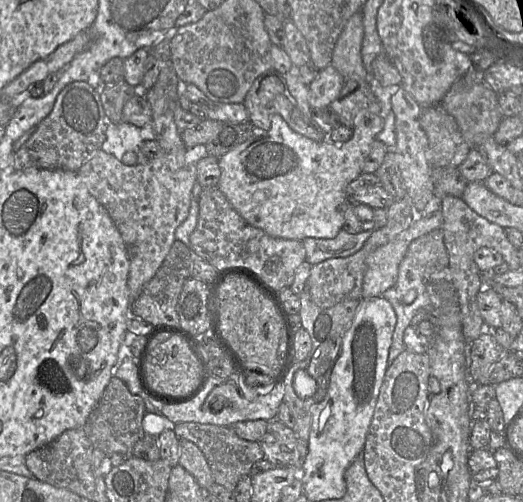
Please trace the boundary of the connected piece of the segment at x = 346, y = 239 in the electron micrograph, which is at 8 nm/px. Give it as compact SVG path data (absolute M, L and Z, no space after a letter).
M341 229L332 239L308 237L302 240L306 251L306 261L312 266L328 259L345 258L358 252L370 238L372 231L349 234Z

